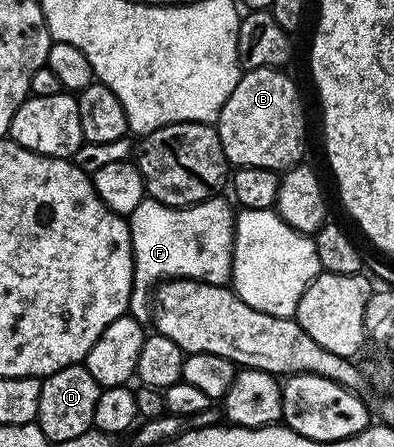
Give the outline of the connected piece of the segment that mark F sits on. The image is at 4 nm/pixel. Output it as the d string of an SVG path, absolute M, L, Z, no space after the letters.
M147 198L132 210L128 223L134 251L134 289L129 315L143 322L151 319L151 293L163 280L203 280L206 284L223 286L231 283L236 212L229 199L222 199L205 200L189 208L169 208Z

